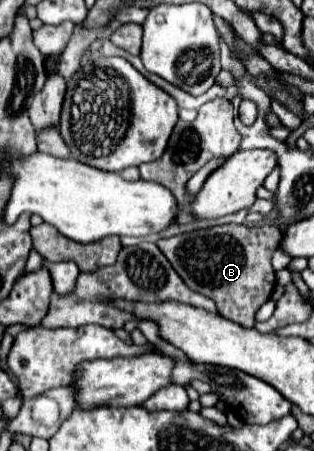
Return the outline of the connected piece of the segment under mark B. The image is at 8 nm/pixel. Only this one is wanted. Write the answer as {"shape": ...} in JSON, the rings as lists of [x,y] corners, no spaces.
{"shape":[[[218,225],[192,233],[182,233],[170,239],[160,239],[156,245],[166,255],[182,281],[206,297],[210,297],[218,313],[242,327],[254,327],[256,311],[268,301],[276,285],[276,273],[270,257],[280,241],[276,225]]]}

